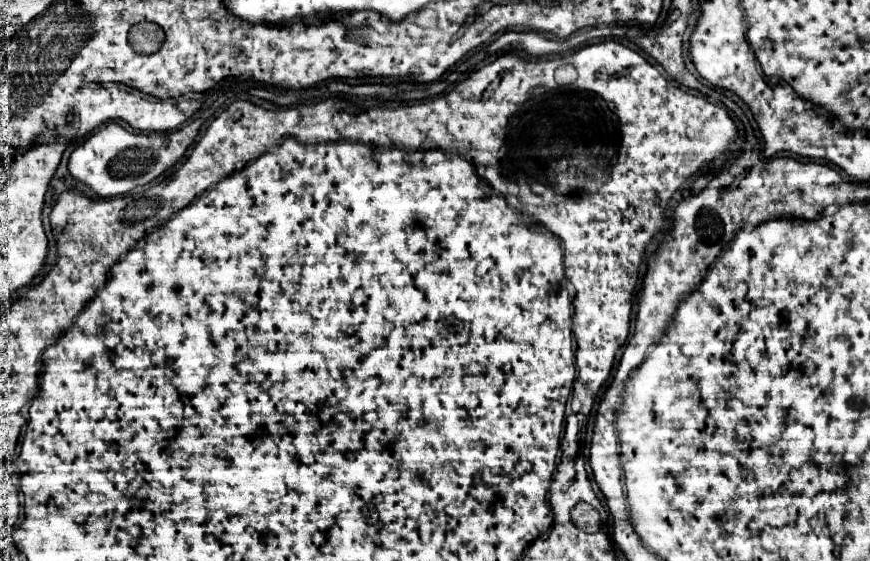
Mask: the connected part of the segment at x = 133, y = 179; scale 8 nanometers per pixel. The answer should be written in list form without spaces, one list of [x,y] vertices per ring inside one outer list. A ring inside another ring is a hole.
[[[195,121],[185,123],[181,129],[169,133],[129,133],[117,123],[111,123],[93,133],[83,145],[79,145],[69,157],[69,173],[87,185],[97,197],[115,197],[131,193],[135,187],[149,185],[165,169],[173,167],[197,137],[199,125]]]

